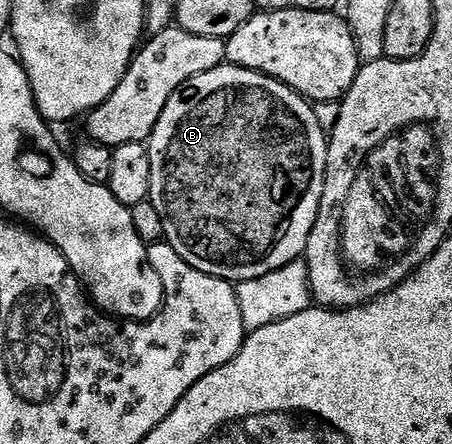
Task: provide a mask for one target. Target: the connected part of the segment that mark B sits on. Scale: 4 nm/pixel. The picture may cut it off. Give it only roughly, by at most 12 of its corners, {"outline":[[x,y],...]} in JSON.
{"outline":[[227,63],[170,95],[148,196],[233,283],[305,256],[326,132]]}

